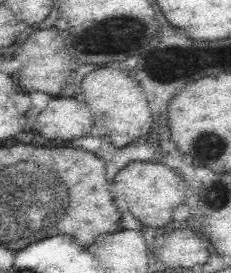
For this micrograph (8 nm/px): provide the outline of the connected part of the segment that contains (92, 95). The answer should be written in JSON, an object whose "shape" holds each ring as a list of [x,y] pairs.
{"shape":[[[97,68],[89,72],[83,78],[83,94],[87,100],[87,106],[95,114],[95,122],[105,126],[105,134],[119,134],[119,136],[109,136],[113,146],[123,148],[151,130],[151,110],[147,106],[147,98],[143,88],[131,80],[125,72],[113,70],[113,68]]]}

